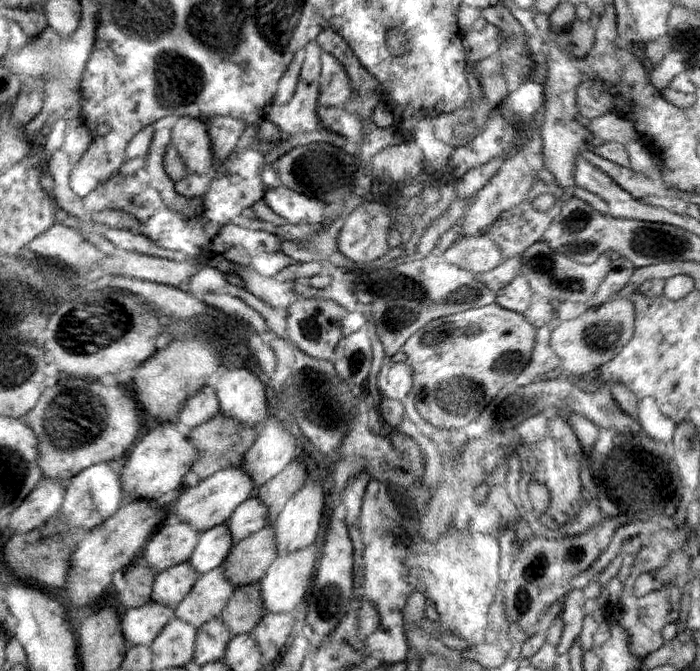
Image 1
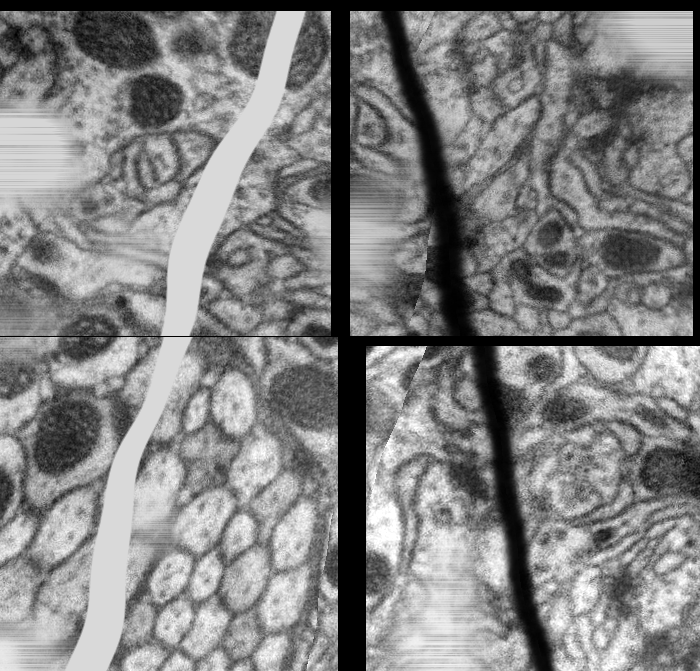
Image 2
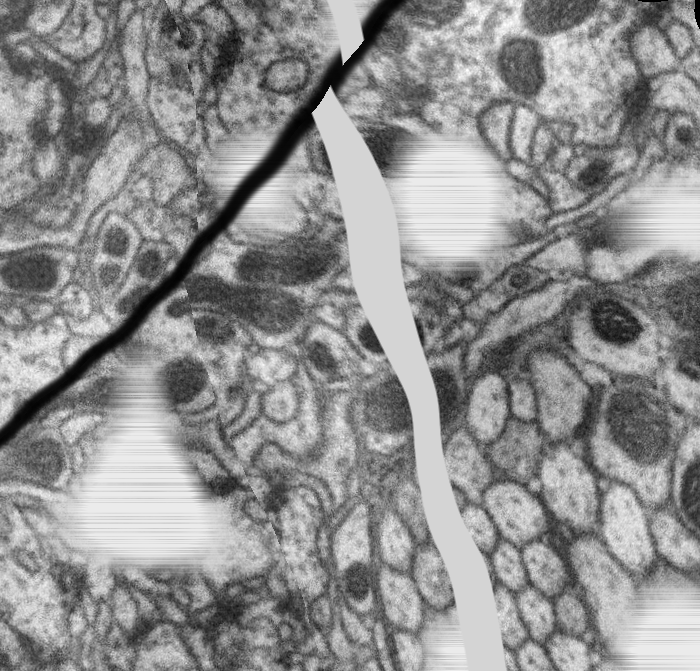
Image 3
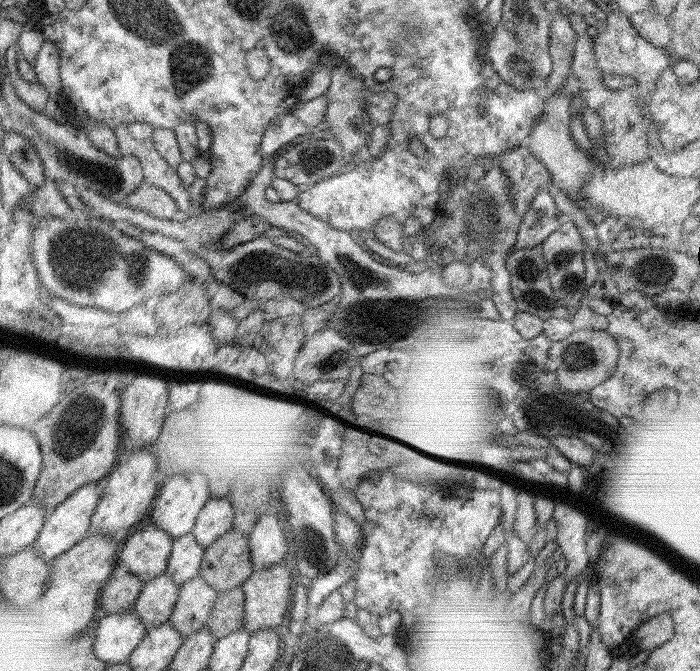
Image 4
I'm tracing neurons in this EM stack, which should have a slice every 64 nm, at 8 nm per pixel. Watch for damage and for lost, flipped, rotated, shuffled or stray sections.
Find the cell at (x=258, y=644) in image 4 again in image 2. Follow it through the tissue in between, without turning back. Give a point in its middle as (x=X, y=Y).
(x=269, y=660)

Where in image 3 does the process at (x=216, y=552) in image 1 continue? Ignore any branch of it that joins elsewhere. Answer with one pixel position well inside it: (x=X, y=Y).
(x=505, y=560)

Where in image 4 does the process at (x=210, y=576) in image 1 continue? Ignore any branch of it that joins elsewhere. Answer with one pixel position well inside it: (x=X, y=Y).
(x=197, y=599)

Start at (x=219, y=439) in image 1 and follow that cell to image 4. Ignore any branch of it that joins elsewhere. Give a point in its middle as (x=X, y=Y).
(x=178, y=449)

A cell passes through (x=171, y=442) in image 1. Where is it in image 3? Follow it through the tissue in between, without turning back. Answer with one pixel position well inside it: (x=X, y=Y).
(x=569, y=491)

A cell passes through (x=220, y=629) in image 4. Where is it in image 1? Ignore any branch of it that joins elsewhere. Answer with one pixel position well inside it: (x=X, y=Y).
(x=247, y=609)

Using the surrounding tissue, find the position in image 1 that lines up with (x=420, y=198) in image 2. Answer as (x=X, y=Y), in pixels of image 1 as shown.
(x=365, y=165)

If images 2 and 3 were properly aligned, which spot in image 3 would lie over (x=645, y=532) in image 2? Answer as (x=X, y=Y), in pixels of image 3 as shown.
(x=51, y=526)

